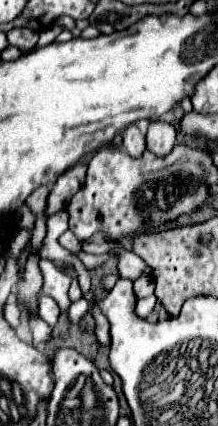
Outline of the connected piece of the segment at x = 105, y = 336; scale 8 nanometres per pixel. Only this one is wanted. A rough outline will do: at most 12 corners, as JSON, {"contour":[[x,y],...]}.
{"contour":[[95,307],[95,335],[101,347],[109,345],[109,321]]}

